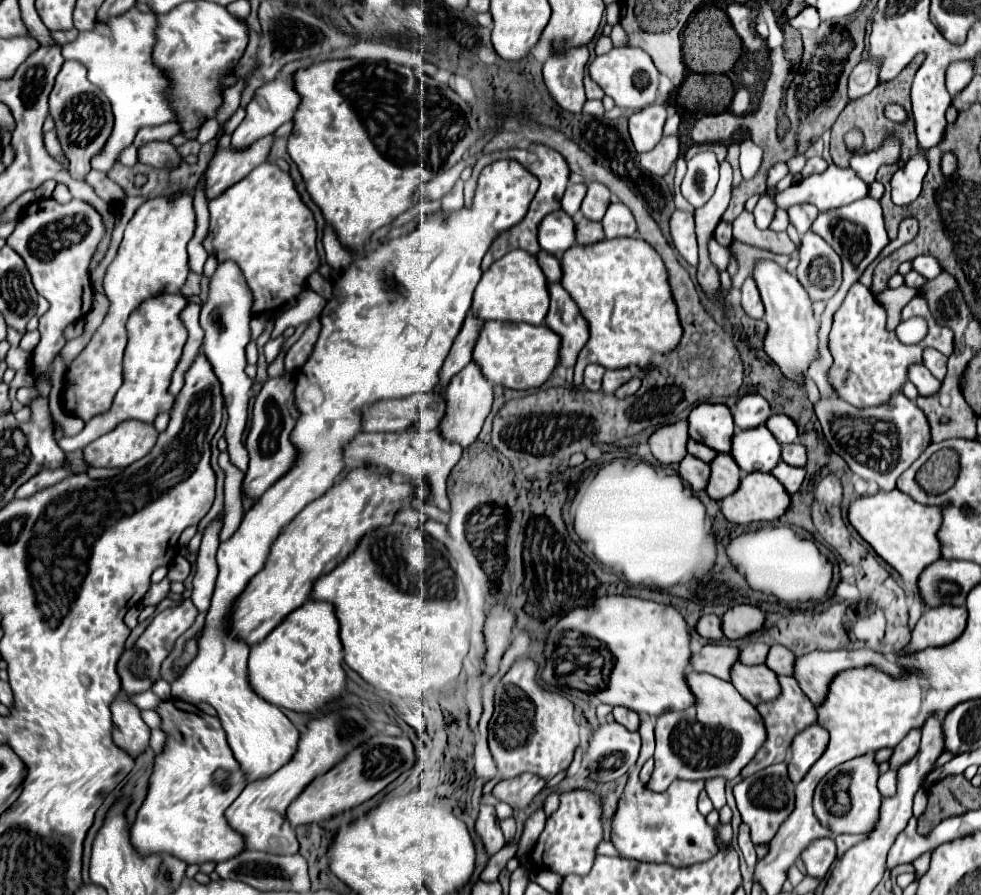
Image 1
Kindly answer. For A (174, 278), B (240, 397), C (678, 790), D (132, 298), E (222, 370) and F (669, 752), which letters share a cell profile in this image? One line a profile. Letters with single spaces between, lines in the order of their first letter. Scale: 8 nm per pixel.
A D
B E
C
F

